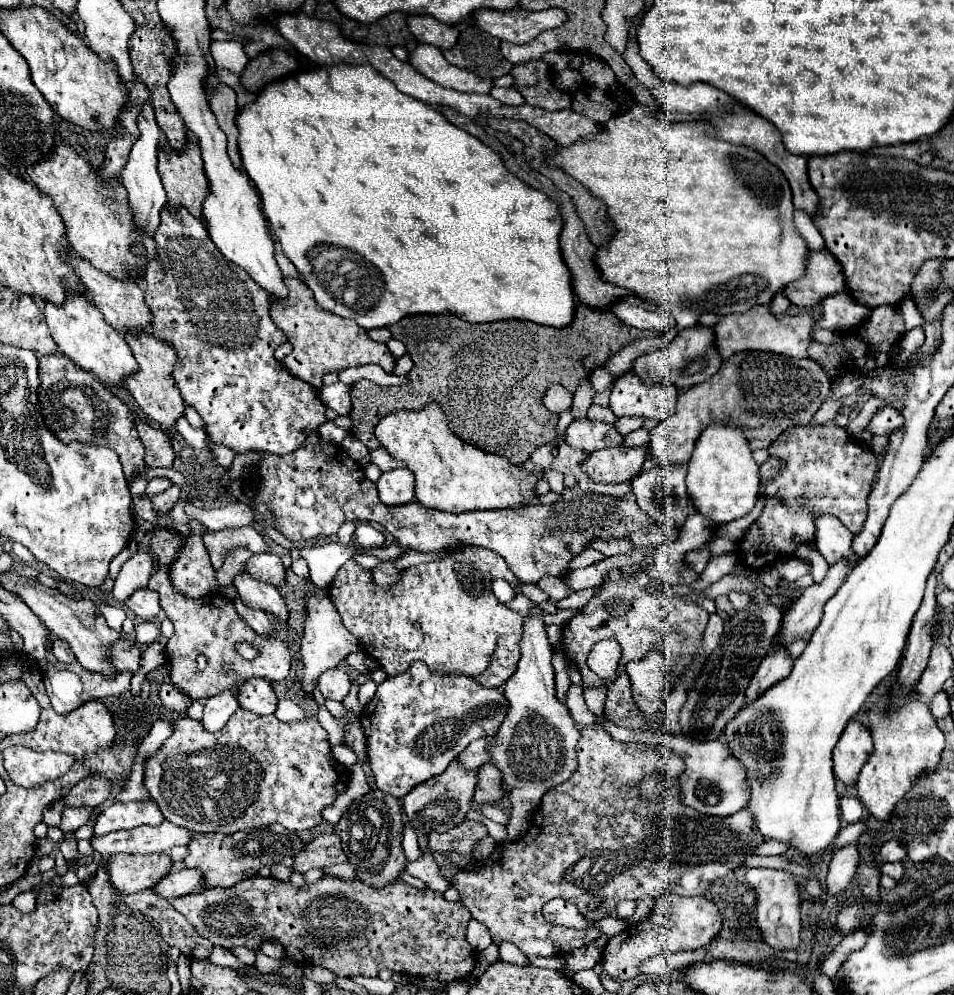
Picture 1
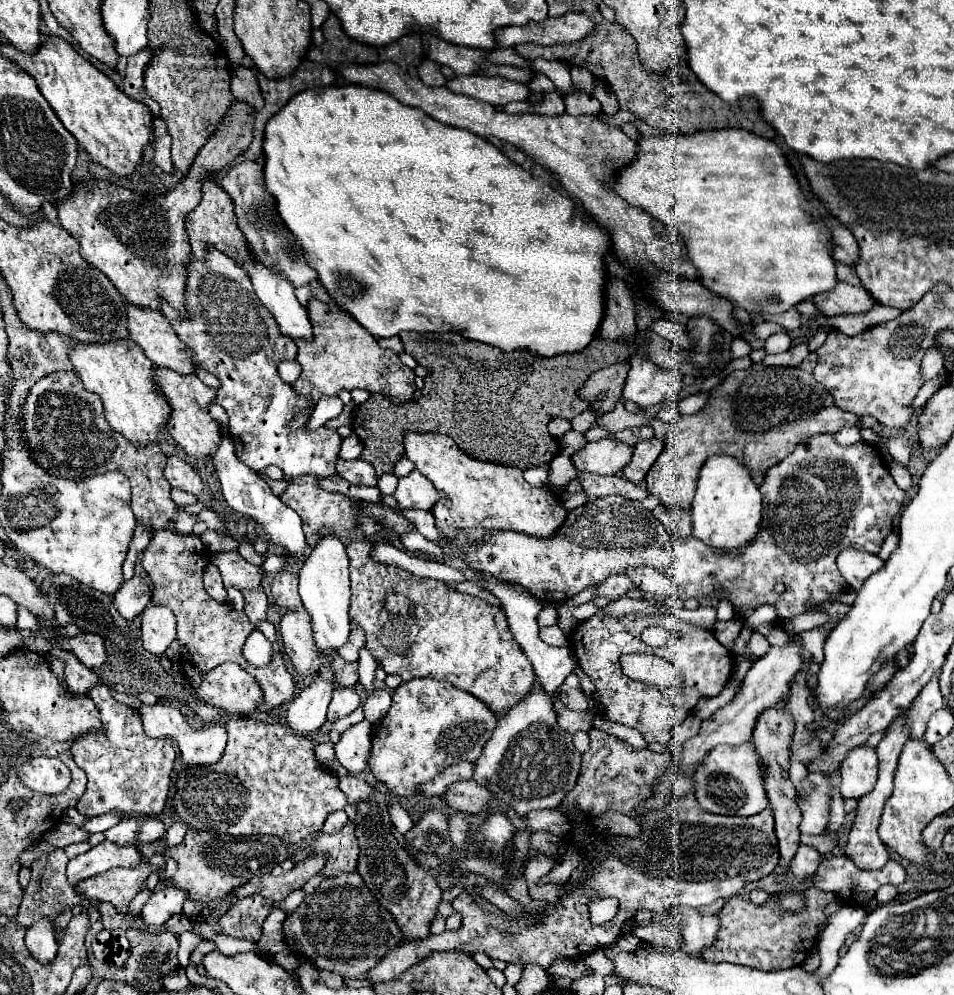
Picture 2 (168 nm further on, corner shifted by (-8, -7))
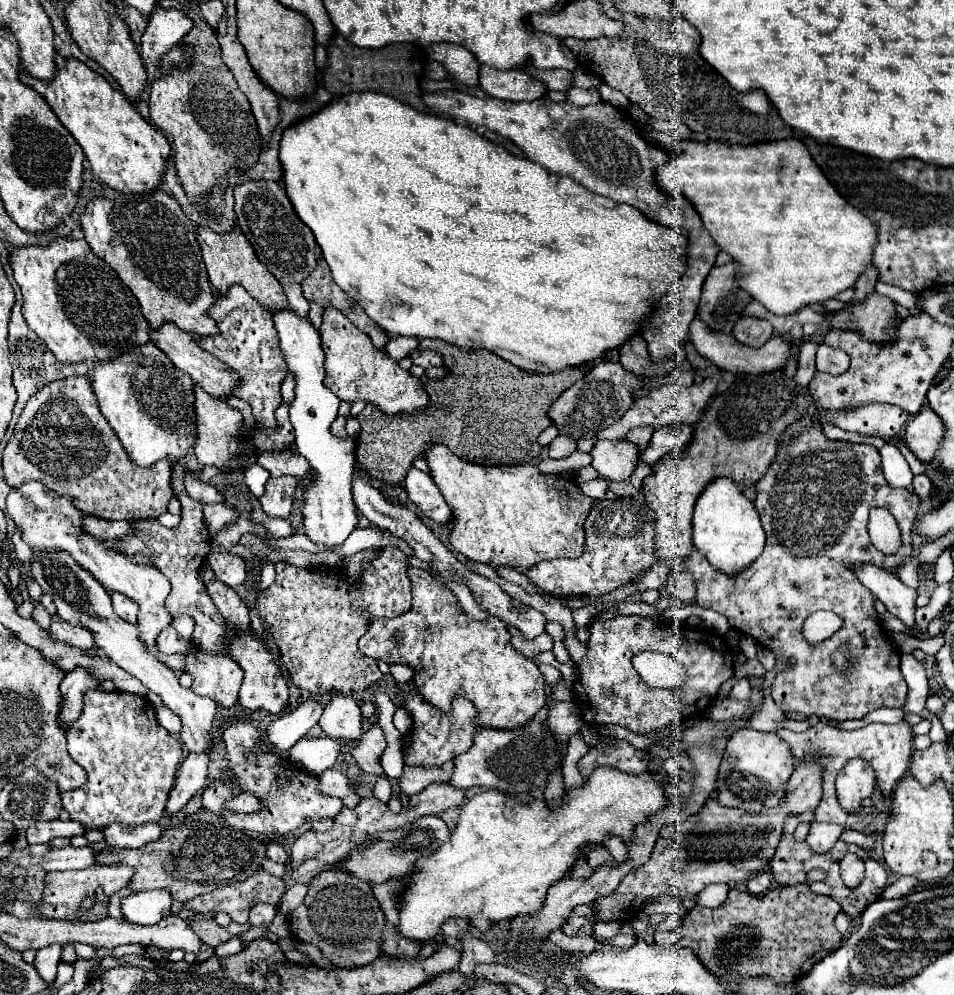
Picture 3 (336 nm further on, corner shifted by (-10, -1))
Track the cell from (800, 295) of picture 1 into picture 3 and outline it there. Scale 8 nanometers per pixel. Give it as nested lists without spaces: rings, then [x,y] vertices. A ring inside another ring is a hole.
[[[872,294],[870,298],[858,302],[858,304],[848,304],[844,310],[834,312],[832,324],[834,328],[854,328],[856,332],[864,334],[870,340],[876,342],[888,342],[894,338],[894,302],[886,296]]]

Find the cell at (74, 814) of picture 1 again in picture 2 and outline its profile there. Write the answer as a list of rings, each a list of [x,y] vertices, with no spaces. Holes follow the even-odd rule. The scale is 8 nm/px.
[[[58,824],[54,826],[52,830],[48,830],[44,834],[44,840],[48,840],[48,844],[52,844],[54,848],[66,848],[70,844],[76,844],[76,842],[84,842],[88,840],[88,832],[78,828],[78,826],[72,826],[72,824]]]

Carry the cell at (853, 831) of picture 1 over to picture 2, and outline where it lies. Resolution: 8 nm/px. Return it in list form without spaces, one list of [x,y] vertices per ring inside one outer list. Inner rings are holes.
[[[806,888],[800,892],[800,896],[804,898],[804,904],[796,912],[788,912],[782,908],[780,892],[770,896],[764,904],[730,898],[718,916],[718,938],[714,946],[702,950],[700,958],[708,962],[736,962],[758,970],[782,970],[802,966],[818,944],[822,924],[826,922],[826,906],[836,902],[836,896],[830,892],[820,892],[816,888]]]

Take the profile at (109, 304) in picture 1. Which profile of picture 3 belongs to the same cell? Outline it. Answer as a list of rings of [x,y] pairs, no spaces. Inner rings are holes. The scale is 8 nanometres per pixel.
[[[164,322],[160,328],[150,328],[148,336],[150,336],[150,342],[156,344],[156,348],[160,348],[174,362],[176,368],[180,368],[182,372],[186,372],[194,380],[194,384],[200,384],[206,392],[212,392],[212,396],[226,398],[226,394],[230,394],[232,388],[236,386],[236,374],[232,370],[228,370],[222,360],[218,360],[210,352],[202,350],[196,344],[194,336],[188,334],[188,332],[184,332],[184,330],[180,330],[176,324]]]

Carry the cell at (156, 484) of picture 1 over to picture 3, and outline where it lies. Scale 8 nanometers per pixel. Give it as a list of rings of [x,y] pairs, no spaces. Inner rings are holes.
[[[202,504],[202,512],[204,512],[206,526],[212,534],[218,532],[222,526],[226,526],[228,522],[232,522],[238,516],[232,508],[226,508],[222,504]]]

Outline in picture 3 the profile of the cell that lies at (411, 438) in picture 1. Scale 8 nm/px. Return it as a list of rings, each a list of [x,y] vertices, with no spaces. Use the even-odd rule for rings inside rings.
[[[432,444],[424,458],[452,510],[450,544],[470,560],[490,566],[512,566],[518,572],[552,558],[576,558],[584,546],[584,516],[592,498],[584,496],[572,478],[542,474],[536,466],[482,466],[452,454],[444,444]]]

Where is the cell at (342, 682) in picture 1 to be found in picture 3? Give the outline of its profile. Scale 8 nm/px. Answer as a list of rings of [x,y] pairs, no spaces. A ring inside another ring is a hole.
[[[334,694],[334,698],[326,704],[318,724],[330,738],[360,738],[360,722],[362,718],[356,698]]]

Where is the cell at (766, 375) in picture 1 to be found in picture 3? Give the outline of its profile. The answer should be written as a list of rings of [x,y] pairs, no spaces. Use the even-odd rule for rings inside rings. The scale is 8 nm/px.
[[[784,370],[738,376],[728,392],[714,396],[706,406],[694,424],[692,442],[672,458],[674,466],[670,466],[670,454],[666,454],[652,466],[652,474],[642,482],[646,504],[656,512],[656,552],[660,562],[670,562],[674,574],[686,570],[684,560],[694,550],[691,525],[694,502],[704,486],[720,476],[728,476],[736,480],[736,484],[744,482],[744,486],[756,484],[774,462],[780,450],[780,436],[790,424],[806,416],[816,424],[828,422],[842,430],[880,438],[896,436],[908,420],[908,414],[892,404],[862,404],[836,412],[824,410],[816,404],[808,386],[796,384]]]

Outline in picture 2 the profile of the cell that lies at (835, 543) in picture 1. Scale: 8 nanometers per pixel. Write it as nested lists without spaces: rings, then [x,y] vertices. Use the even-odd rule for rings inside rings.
[[[854,548],[842,550],[838,556],[838,570],[854,590],[860,590],[862,582],[866,582],[866,578],[870,578],[872,572],[882,570],[882,566],[884,562],[878,556]]]

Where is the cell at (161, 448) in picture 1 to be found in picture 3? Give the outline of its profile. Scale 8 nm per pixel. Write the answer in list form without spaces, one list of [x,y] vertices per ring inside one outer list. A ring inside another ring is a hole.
[[[190,472],[184,474],[184,488],[188,492],[188,496],[192,496],[194,500],[198,502],[222,502],[222,494],[210,486],[208,482],[202,482],[202,480],[196,480]]]

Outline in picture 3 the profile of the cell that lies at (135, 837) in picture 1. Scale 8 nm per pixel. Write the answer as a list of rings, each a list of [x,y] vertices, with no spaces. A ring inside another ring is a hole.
[[[66,846],[48,852],[44,860],[40,860],[40,864],[44,870],[86,870],[96,864],[96,856],[98,850],[90,846],[82,846],[82,848]]]

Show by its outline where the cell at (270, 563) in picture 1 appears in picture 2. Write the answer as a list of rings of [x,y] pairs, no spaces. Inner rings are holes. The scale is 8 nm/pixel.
[[[236,550],[214,552],[212,564],[220,570],[226,588],[258,588],[258,584],[264,580],[264,570],[246,562]]]

